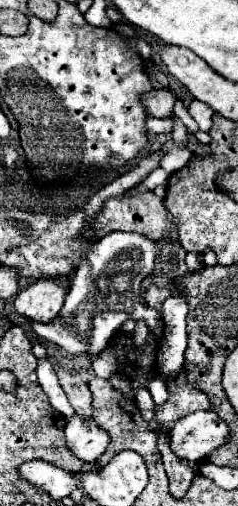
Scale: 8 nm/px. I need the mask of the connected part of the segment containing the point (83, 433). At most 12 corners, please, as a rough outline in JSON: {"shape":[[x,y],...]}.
{"shape":[[76,414],[64,432],[70,452],[94,464],[110,444],[94,420]]}

